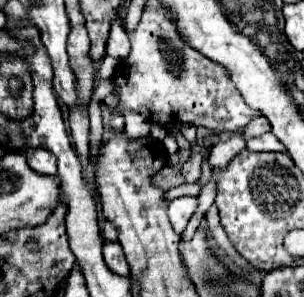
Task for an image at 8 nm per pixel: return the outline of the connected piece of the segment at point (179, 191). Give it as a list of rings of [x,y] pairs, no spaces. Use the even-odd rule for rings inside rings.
[[[198,179],[196,183],[182,184],[168,190],[168,193],[166,193],[166,200],[172,201],[181,196],[198,196],[200,194],[200,190],[200,179]]]

